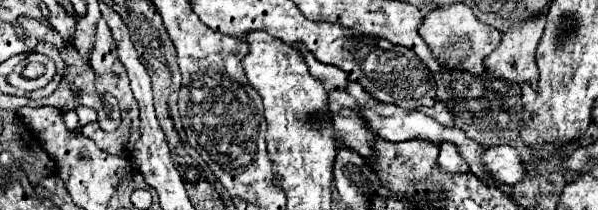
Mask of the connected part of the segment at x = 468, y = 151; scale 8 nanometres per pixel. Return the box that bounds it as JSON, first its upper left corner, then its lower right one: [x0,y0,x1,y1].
[347,81,491,181]

